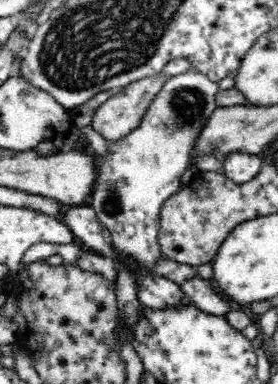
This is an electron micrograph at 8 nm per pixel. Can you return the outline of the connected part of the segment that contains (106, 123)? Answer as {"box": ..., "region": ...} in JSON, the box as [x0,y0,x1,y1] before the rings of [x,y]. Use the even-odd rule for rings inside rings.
{"box":[92,73,167,141],"region":[[[162,73],[148,76],[138,82],[132,82],[122,88],[112,98],[106,100],[93,114],[92,129],[101,135],[106,141],[121,141],[136,130],[142,121],[143,114],[150,107],[156,94],[164,87],[167,78]]]}

